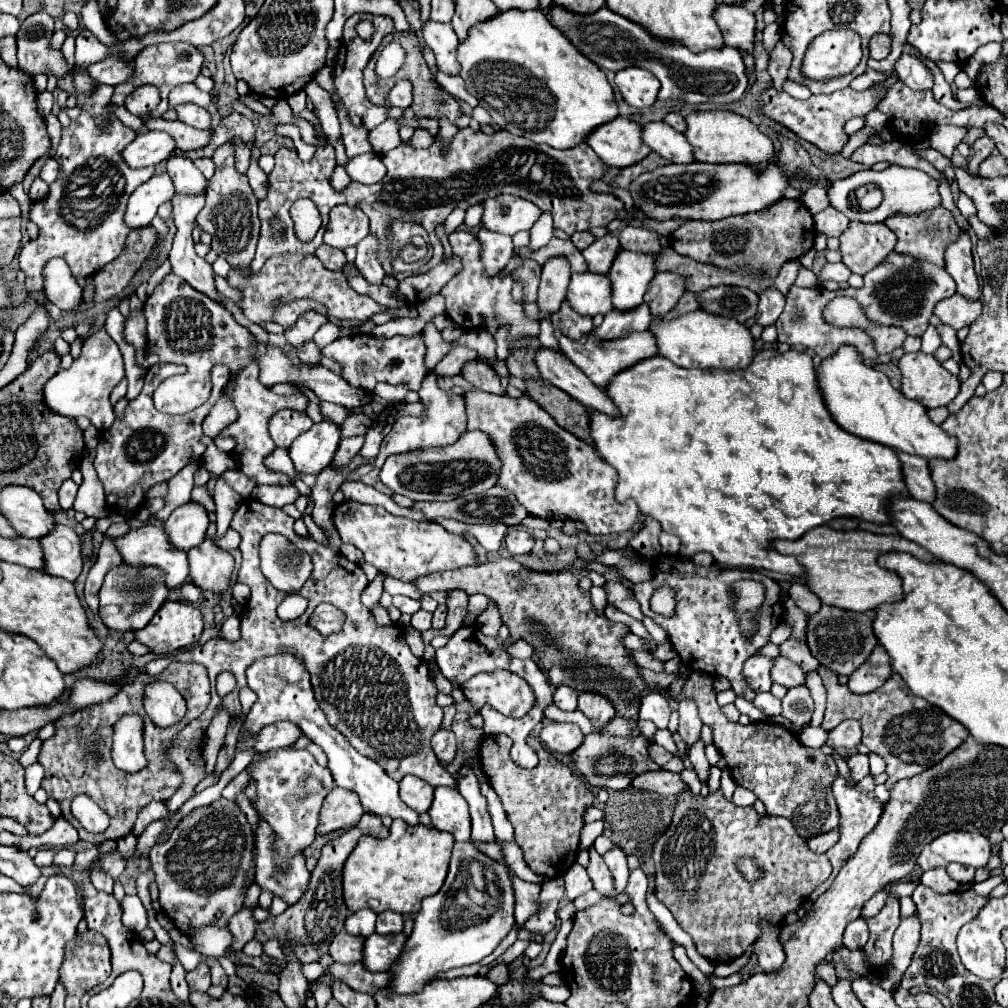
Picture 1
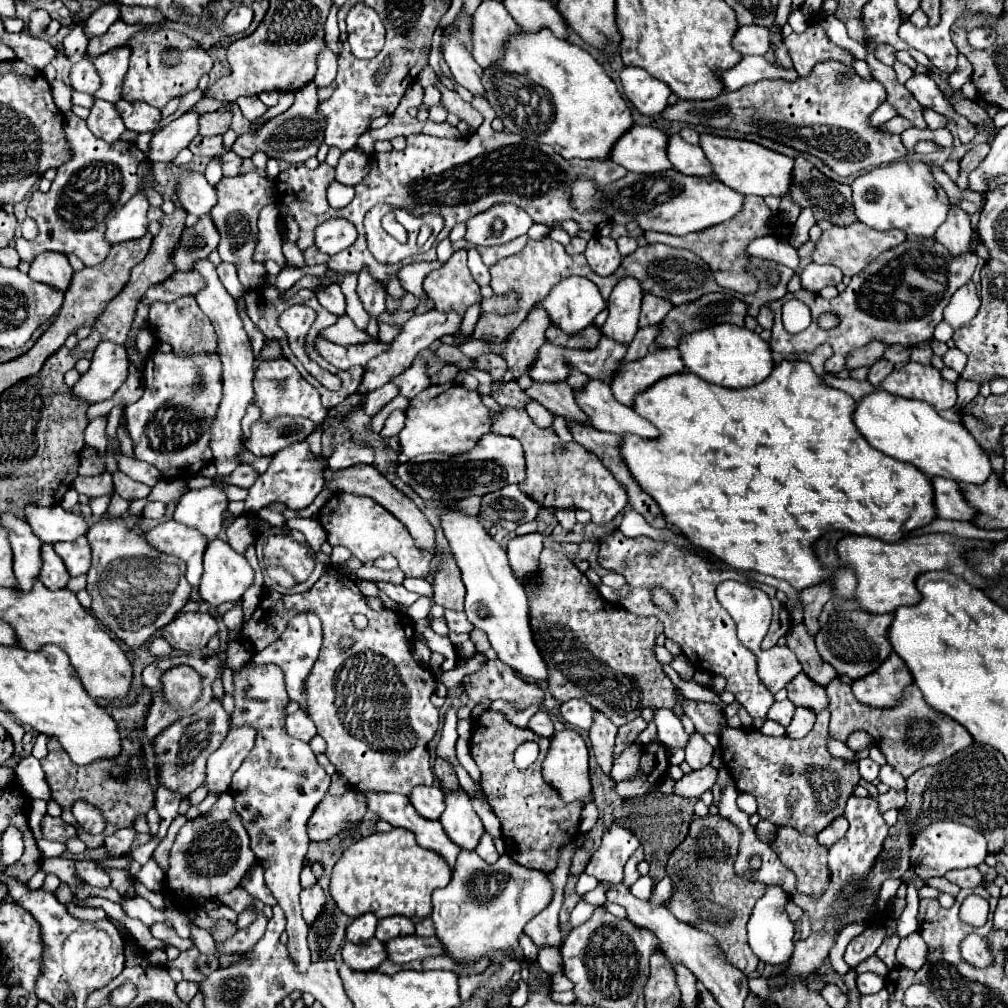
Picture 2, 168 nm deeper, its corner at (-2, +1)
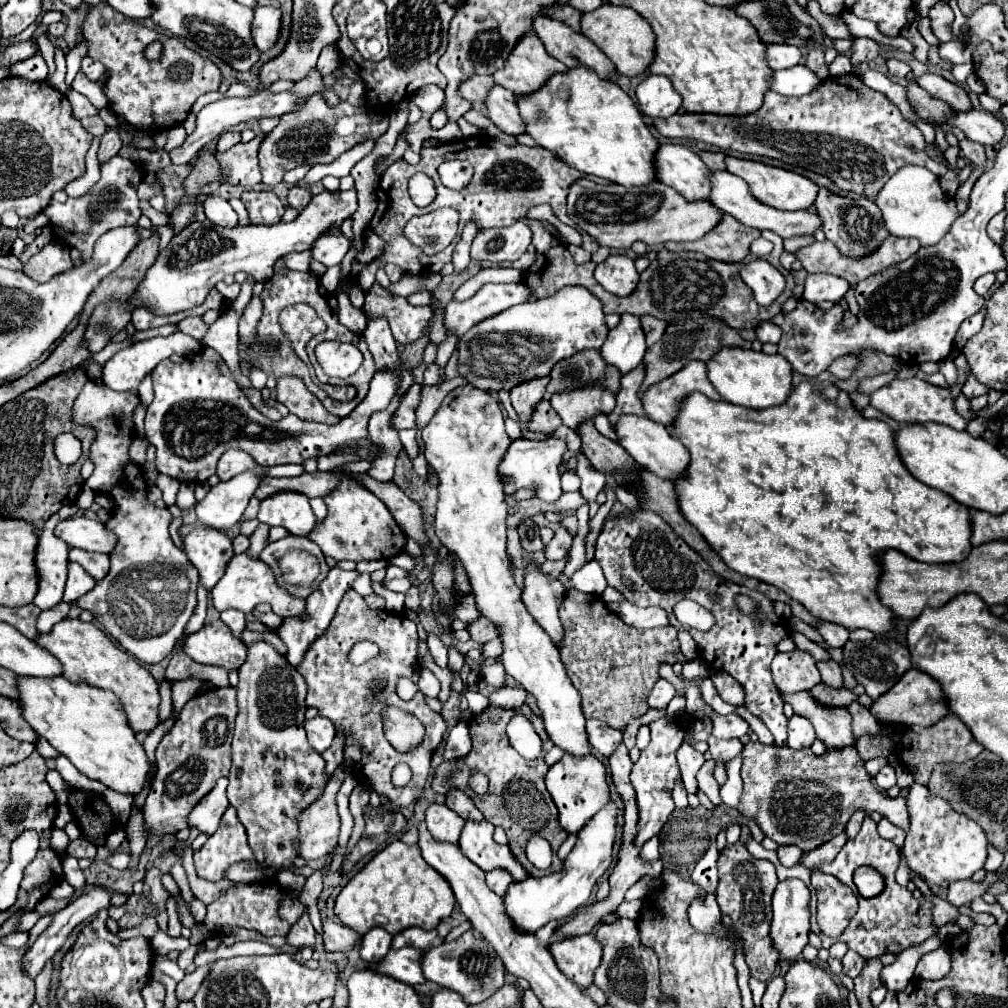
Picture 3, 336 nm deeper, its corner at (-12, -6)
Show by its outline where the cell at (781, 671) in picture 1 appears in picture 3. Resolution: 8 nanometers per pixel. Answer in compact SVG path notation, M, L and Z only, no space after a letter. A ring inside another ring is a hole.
M807 690L795 694L781 694L783 702L791 704L795 714L811 720L817 738L827 746L827 750L841 750L855 746L855 736L851 730L851 714L847 708L827 708L817 704Z

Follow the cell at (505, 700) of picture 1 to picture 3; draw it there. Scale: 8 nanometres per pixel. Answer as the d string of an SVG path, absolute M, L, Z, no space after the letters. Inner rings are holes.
M493 662L493 664L487 664L487 666L479 666L479 672L483 676L483 680L495 688L501 688L505 686L505 670L503 670L503 664L501 662Z

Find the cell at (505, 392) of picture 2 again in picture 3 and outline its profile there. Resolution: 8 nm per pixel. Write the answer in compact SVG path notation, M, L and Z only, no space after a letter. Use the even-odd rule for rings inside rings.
M539 402L535 412L533 412L533 418L529 422L529 430L543 432L543 434L553 434L559 426L561 426L561 418L549 406L549 402Z

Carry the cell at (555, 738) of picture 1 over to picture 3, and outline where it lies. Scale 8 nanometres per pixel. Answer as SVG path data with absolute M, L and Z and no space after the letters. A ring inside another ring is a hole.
M565 754L561 762L549 768L545 782L555 806L559 808L559 826L567 834L577 834L609 800L609 786L605 782L605 766L595 756L575 758Z

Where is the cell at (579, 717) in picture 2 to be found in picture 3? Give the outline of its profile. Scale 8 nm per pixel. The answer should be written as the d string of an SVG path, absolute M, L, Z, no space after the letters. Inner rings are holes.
M587 720L587 734L589 734L589 742L591 746L603 756L609 758L617 746L621 744L621 732L609 728L605 722L601 720Z

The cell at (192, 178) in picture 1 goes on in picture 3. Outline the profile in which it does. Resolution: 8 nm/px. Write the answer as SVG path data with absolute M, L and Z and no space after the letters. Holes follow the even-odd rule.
M209 196L205 200L205 216L211 222L215 222L217 226L223 226L223 228L233 228L233 226L239 224L237 222L237 212L221 196Z

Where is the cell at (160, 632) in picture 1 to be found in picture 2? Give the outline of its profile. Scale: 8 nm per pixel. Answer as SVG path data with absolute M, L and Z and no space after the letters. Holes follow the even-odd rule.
M179 613L167 627L161 629L163 639L179 651L193 653L207 645L209 637L217 633L217 623L209 613Z

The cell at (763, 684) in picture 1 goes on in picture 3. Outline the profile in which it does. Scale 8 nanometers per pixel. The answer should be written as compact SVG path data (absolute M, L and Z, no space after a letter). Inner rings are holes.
M799 648L791 652L779 652L773 658L771 672L777 690L783 694L811 690L813 686L817 686L817 682L821 682L815 658Z

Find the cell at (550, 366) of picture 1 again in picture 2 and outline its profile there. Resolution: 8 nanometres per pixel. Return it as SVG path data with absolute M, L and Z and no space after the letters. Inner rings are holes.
M589 379L587 385L583 385L581 389L573 389L573 395L575 395L575 401L579 403L579 407L587 413L589 417L589 423L601 431L609 431L609 433L617 433L617 435L623 435L623 433L635 433L635 435L641 435L641 437L657 437L657 429L651 427L651 423L647 419L643 419L641 415L637 415L631 407L627 405L621 405L613 395L611 395L611 389L607 383L599 381L599 379Z

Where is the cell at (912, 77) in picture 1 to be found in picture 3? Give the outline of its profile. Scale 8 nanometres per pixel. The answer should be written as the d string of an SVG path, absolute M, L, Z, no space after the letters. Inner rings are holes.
M969 110L949 116L949 124L965 132L965 136L983 146L995 146L1005 136L1003 120L985 110Z

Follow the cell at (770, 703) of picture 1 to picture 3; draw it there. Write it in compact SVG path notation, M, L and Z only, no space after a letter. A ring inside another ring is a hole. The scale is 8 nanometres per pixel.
M793 716L789 718L789 748L801 750L801 748L811 748L811 744L817 740L815 730L807 718Z

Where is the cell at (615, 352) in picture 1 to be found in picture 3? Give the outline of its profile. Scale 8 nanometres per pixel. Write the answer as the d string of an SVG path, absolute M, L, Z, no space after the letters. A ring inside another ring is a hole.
M689 362L689 366L685 366L677 374L649 388L643 394L643 408L651 420L671 426L677 418L683 398L693 392L701 392L711 400L721 400L719 392L707 378L705 362Z

